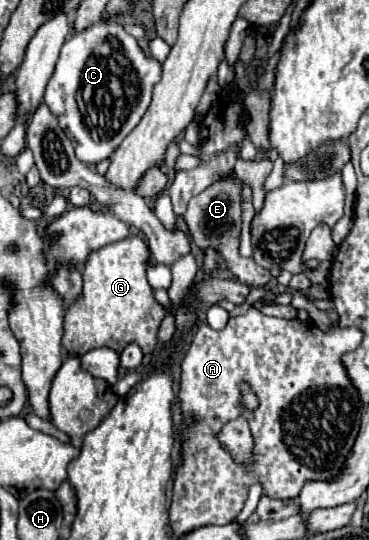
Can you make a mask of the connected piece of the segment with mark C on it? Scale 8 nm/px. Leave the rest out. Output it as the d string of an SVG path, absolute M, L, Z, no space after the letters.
M102 21L66 39L56 71L46 85L44 103L72 141L76 157L86 165L96 165L108 159L140 123L160 75L162 65L146 55L122 25Z

